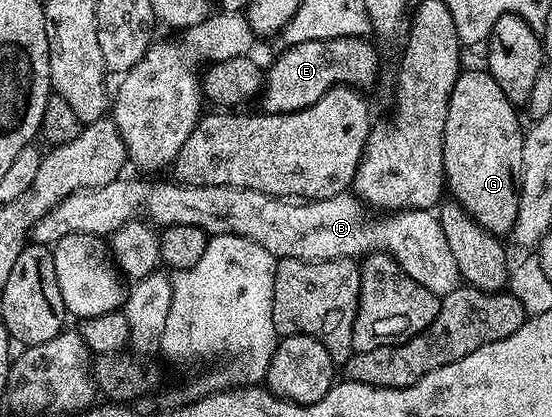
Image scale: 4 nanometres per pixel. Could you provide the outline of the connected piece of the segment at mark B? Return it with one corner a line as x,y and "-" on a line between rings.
120,178
105,186
69,194
69,198
57,202
57,206
35,224
30,239
36,244
53,246
65,238
65,234
107,238
130,220
140,219
160,229
197,226
205,230
208,237
233,234
249,238
257,242
257,246
265,246
269,254
285,260
362,258
372,252
385,252
399,263
409,278
440,298
448,296
461,284
457,258
453,258
449,242
445,242
445,230
441,230
438,215
431,210
395,210
390,215
380,215
383,216
380,220
367,220
364,205
351,194
292,202
248,188
127,179

